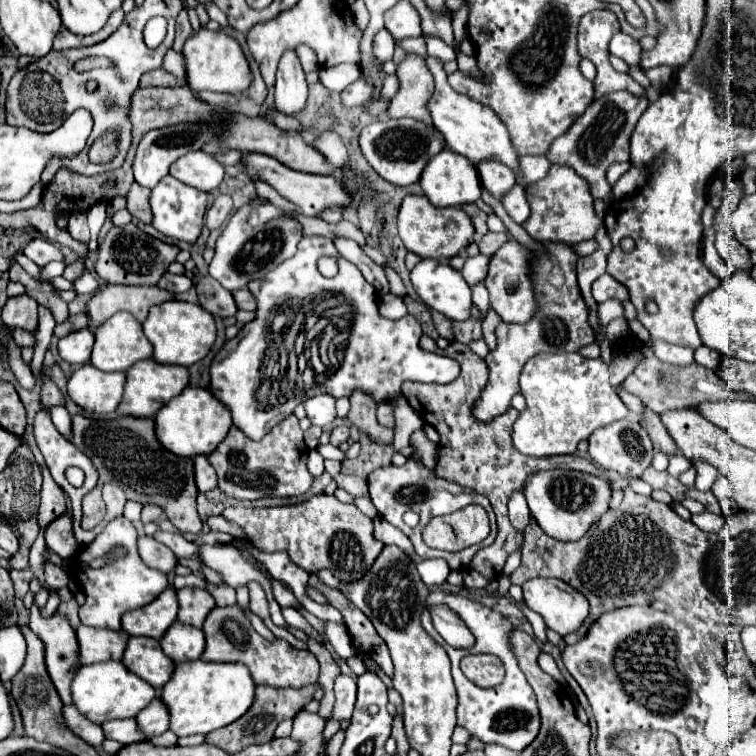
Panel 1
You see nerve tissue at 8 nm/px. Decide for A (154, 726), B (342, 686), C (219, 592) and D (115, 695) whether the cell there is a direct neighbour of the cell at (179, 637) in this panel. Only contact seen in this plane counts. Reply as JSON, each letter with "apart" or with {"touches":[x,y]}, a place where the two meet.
{"A":"apart","B":"apart","C":"apart","D":"apart"}

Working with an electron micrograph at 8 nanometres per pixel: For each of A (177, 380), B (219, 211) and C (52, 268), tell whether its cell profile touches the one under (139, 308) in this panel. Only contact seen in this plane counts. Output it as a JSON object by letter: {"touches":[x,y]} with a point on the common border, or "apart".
{"A":"apart","B":"apart","C":"apart"}

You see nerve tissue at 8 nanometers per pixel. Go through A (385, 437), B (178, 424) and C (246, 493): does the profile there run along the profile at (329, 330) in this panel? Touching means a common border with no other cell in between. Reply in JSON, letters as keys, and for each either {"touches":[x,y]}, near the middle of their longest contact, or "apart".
{"A":{"touches":[365,393]},"B":{"touches":[223,403]},"C":{"touches":[264,435]}}

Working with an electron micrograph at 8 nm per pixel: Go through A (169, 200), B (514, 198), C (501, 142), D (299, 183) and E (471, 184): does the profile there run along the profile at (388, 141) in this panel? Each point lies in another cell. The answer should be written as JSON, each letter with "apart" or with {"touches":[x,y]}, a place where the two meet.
{"A":"apart","B":"apart","C":{"touches":[441,133]},"D":"apart","E":{"touches":[427,163]}}

